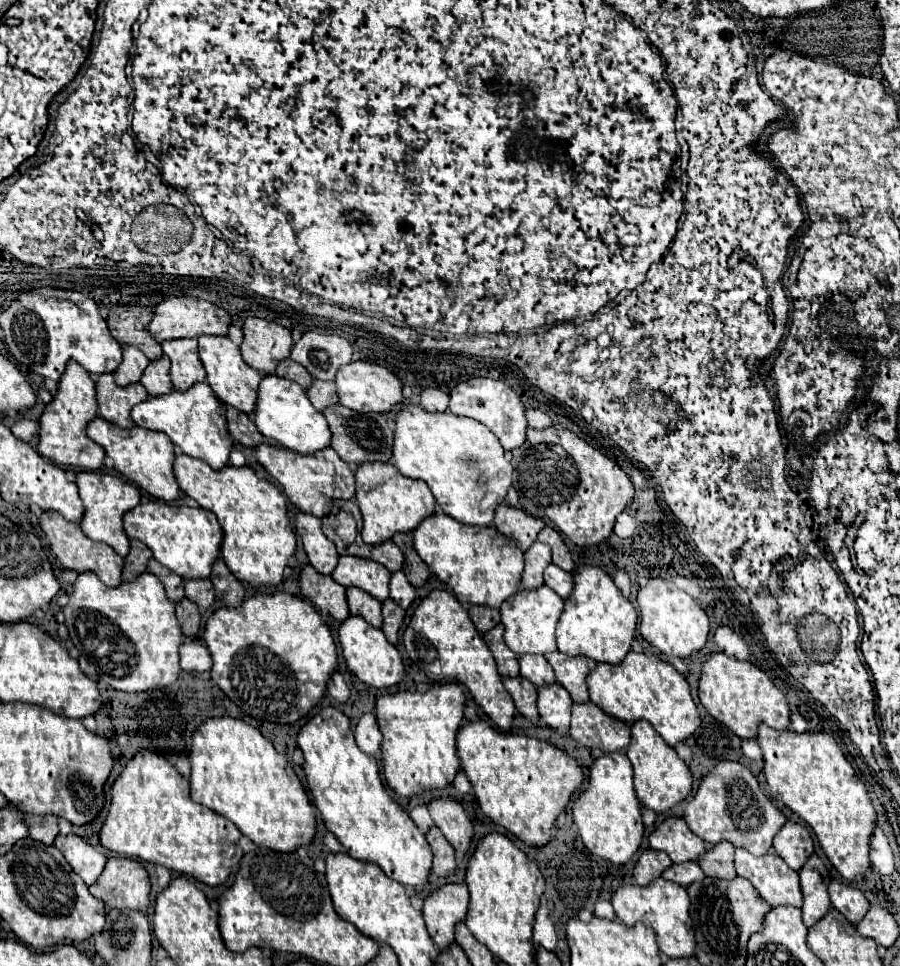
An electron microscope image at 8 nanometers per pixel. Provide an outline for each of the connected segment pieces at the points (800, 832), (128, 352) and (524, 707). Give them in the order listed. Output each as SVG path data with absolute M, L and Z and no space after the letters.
M787 821L779 835L775 835L773 849L793 871L799 871L813 853L813 839L803 825Z
M123 347L123 363L119 365L119 371L115 371L115 383L119 387L139 383L147 365L149 365L149 359L139 349Z
M515 677L515 679L503 679L505 689L509 691L509 695L513 697L517 711L521 715L525 715L533 725L539 725L539 713L537 713L537 687L523 679L523 677Z

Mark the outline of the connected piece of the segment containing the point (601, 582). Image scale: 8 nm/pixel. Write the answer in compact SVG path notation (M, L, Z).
M583 565L575 573L575 591L565 601L565 611L557 627L557 647L565 655L583 655L595 663L619 665L631 651L637 635L637 611L615 587L611 575L599 567Z

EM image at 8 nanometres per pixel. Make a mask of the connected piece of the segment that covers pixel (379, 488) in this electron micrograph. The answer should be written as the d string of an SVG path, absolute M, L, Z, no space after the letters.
M363 463L357 473L357 505L363 515L363 531L361 537L367 545L379 545L389 541L395 533L411 533L419 527L419 523L431 515L435 515L437 503L423 481L407 479L399 473L399 469L391 463Z

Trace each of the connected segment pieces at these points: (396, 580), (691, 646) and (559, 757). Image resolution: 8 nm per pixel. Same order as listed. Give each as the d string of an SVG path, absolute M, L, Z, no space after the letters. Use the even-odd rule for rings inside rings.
M397 571L395 575L391 575L389 589L391 589L391 599L393 599L395 603L399 603L403 609L411 607L411 603L415 601L415 589L413 589L413 585L407 581L407 577L403 575L403 571Z
M659 577L649 579L645 587L637 593L639 601L639 633L647 643L657 647L663 655L671 657L689 657L693 651L701 651L707 643L707 635L711 629L711 621L701 605L687 595L683 589L679 591L671 583L661 581Z
M471 721L457 733L457 753L481 811L529 847L551 841L557 817L583 783L583 771L565 751L523 735L507 735L487 721Z

